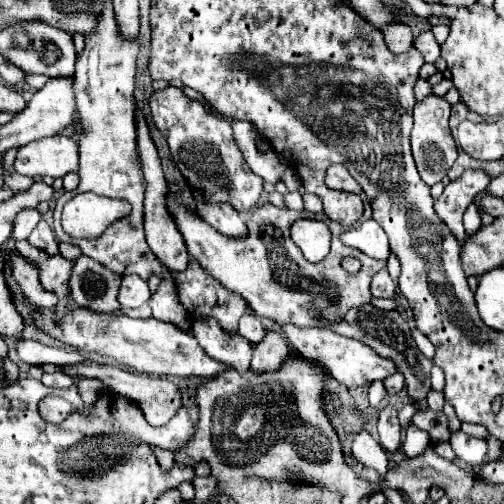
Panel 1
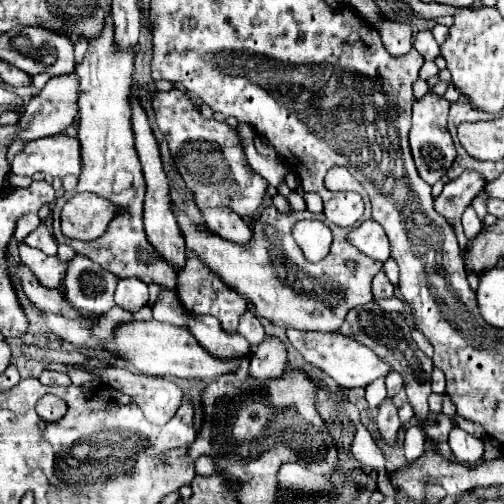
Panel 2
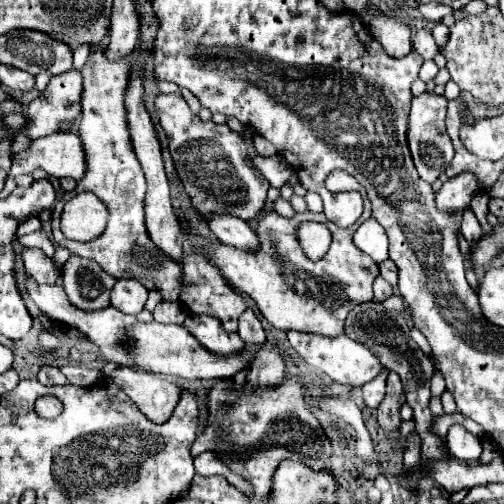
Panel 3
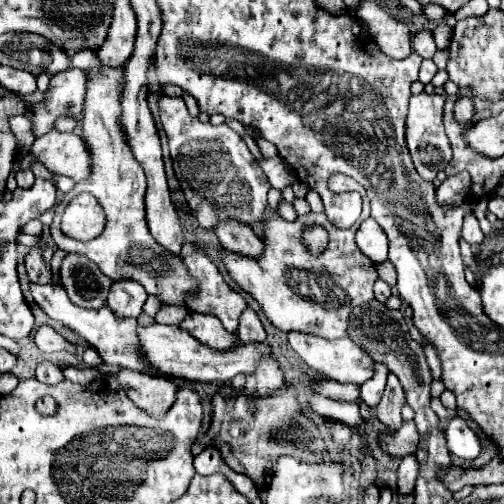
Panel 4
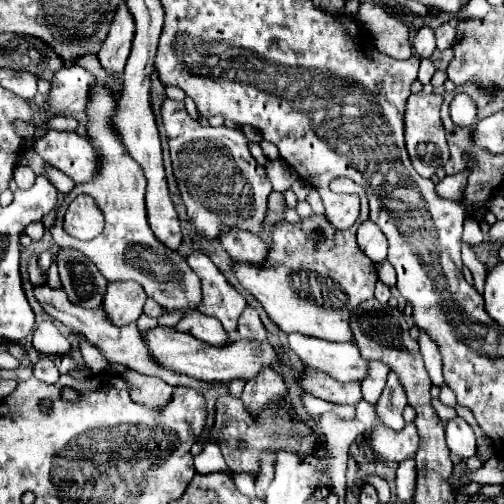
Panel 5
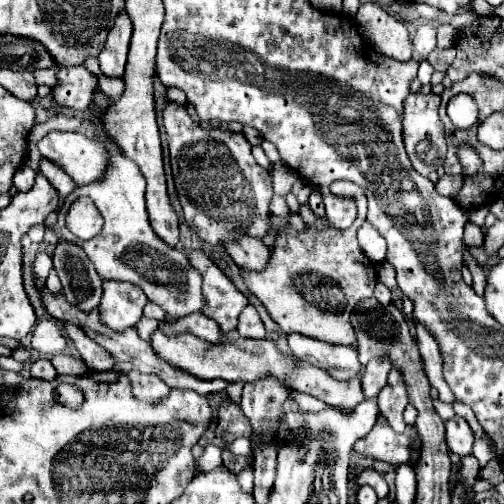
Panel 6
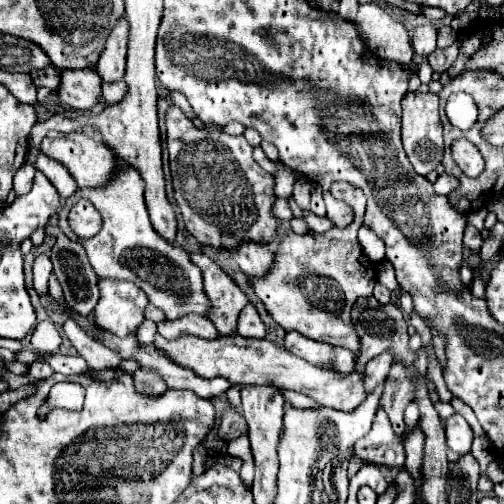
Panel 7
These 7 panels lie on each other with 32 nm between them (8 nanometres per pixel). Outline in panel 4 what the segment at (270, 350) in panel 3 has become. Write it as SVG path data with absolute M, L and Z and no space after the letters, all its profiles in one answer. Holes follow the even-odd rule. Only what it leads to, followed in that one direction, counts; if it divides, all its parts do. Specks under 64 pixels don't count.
M274 354L264 356L256 366L256 372L246 376L246 394L248 396L270 396L284 386L284 372Z

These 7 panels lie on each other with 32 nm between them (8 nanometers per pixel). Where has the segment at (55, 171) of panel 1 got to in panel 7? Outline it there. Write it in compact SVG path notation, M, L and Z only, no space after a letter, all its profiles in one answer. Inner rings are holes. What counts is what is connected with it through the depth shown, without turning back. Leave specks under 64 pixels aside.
M48 132L48 136L40 142L40 150L42 150L44 156L64 164L64 168L70 172L70 176L76 180L76 184L80 188L102 186L116 172L114 154L106 148L106 144L100 142L100 140L92 140L92 138L88 138L86 134L80 134L80 132L70 132L70 134Z

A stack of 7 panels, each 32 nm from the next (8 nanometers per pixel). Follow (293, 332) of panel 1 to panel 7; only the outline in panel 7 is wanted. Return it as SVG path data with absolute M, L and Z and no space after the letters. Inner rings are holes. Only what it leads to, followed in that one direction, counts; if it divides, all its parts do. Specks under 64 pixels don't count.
M298 332L286 334L286 348L294 356L322 368L334 370L338 376L348 376L356 370L356 354L348 352L348 348L336 348L324 342L308 340Z

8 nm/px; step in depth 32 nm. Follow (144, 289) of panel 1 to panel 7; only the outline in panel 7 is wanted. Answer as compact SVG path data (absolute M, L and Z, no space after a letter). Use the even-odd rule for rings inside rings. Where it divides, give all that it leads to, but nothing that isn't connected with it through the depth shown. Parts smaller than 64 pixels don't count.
M102 278L94 318L100 328L124 338L126 334L138 330L144 320L146 304L146 294L134 282Z

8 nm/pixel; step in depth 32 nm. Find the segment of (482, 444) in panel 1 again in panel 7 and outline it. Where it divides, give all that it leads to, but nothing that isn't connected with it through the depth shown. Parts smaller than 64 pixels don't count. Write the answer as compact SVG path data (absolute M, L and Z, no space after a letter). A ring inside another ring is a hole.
M454 414L448 420L444 420L444 428L446 428L446 442L448 448L456 454L456 456L464 456L470 452L472 446L472 428L468 426L468 422Z

